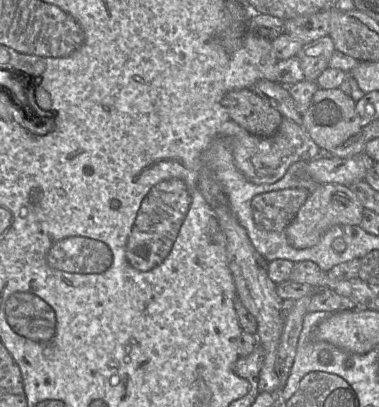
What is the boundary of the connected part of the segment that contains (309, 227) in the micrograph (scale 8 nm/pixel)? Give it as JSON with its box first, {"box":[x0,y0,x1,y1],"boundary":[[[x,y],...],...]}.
{"box":[286,183,363,249],"boundary":[[[331,183],[316,185],[294,219],[286,227],[287,240],[291,246],[297,249],[313,247],[335,225],[359,225],[363,210],[363,205],[349,186]]]}

